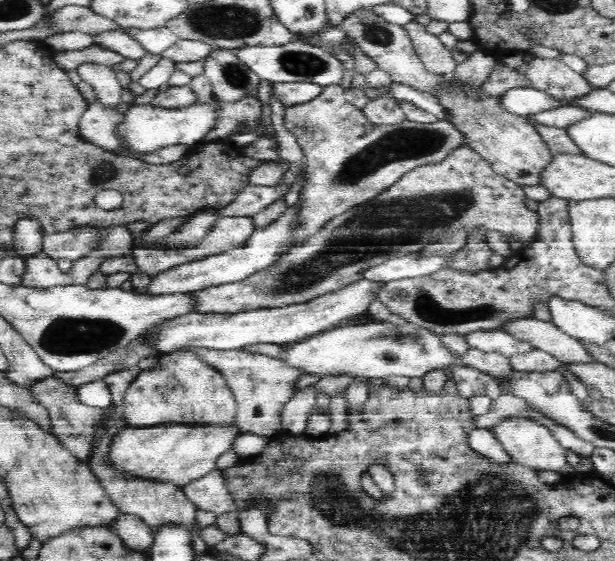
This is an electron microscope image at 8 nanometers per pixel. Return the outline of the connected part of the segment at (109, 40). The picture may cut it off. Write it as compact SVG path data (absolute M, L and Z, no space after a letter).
M114 27L114 29L100 29L93 34L94 43L101 47L109 47L121 53L124 58L139 60L146 55L147 49L140 43L135 35L128 33L126 29Z

